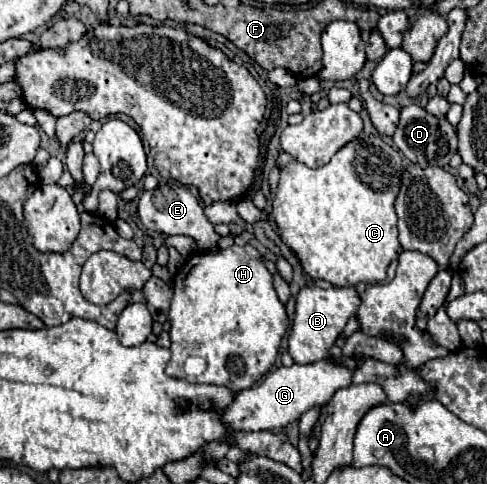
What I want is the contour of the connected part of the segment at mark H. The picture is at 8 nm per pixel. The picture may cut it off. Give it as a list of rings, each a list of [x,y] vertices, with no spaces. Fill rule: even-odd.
[[[229,246],[215,252],[197,252],[185,260],[182,268],[173,278],[173,300],[171,300],[171,360],[167,364],[167,374],[181,378],[193,384],[217,384],[227,386],[233,392],[251,388],[261,380],[261,376],[271,368],[277,358],[281,340],[289,328],[289,318],[285,306],[279,302],[273,274],[263,262],[263,254],[251,246]],[[189,356],[201,356],[207,362],[207,368],[201,376],[191,378],[185,374],[185,362]]]

